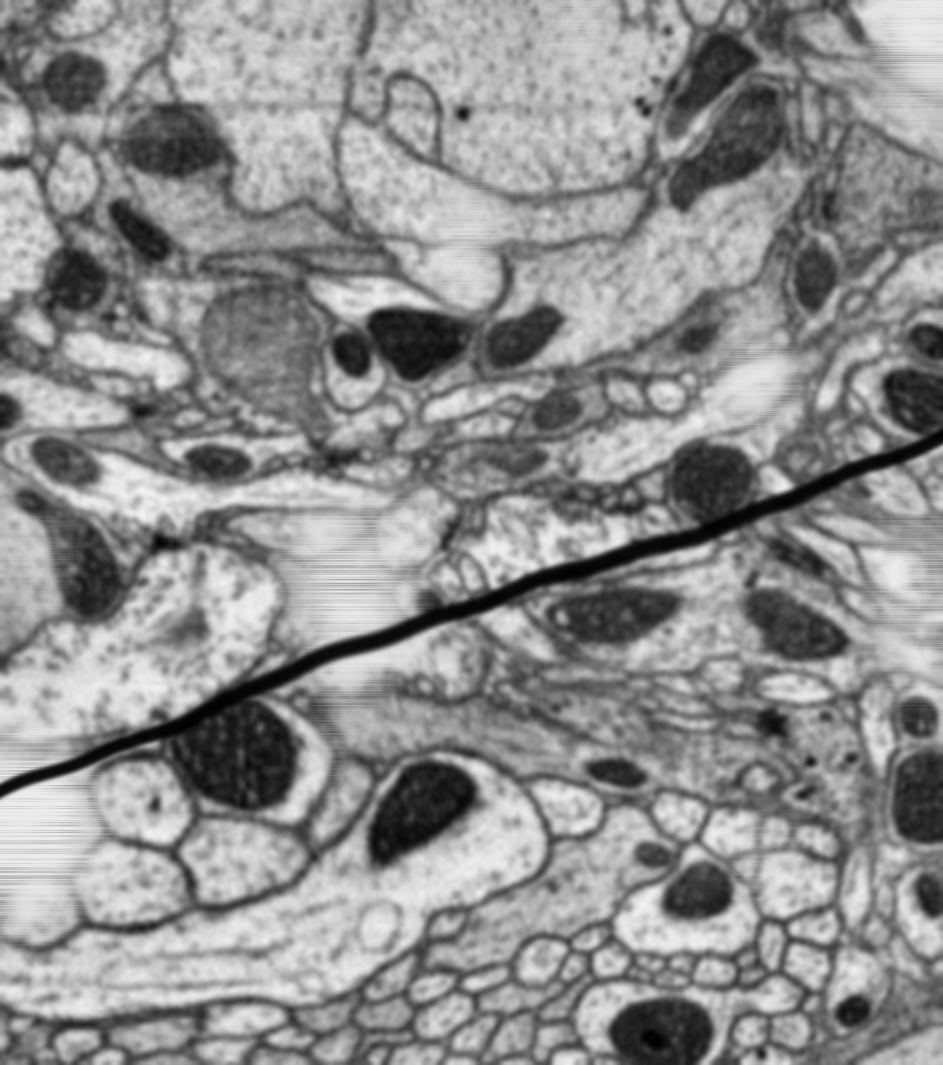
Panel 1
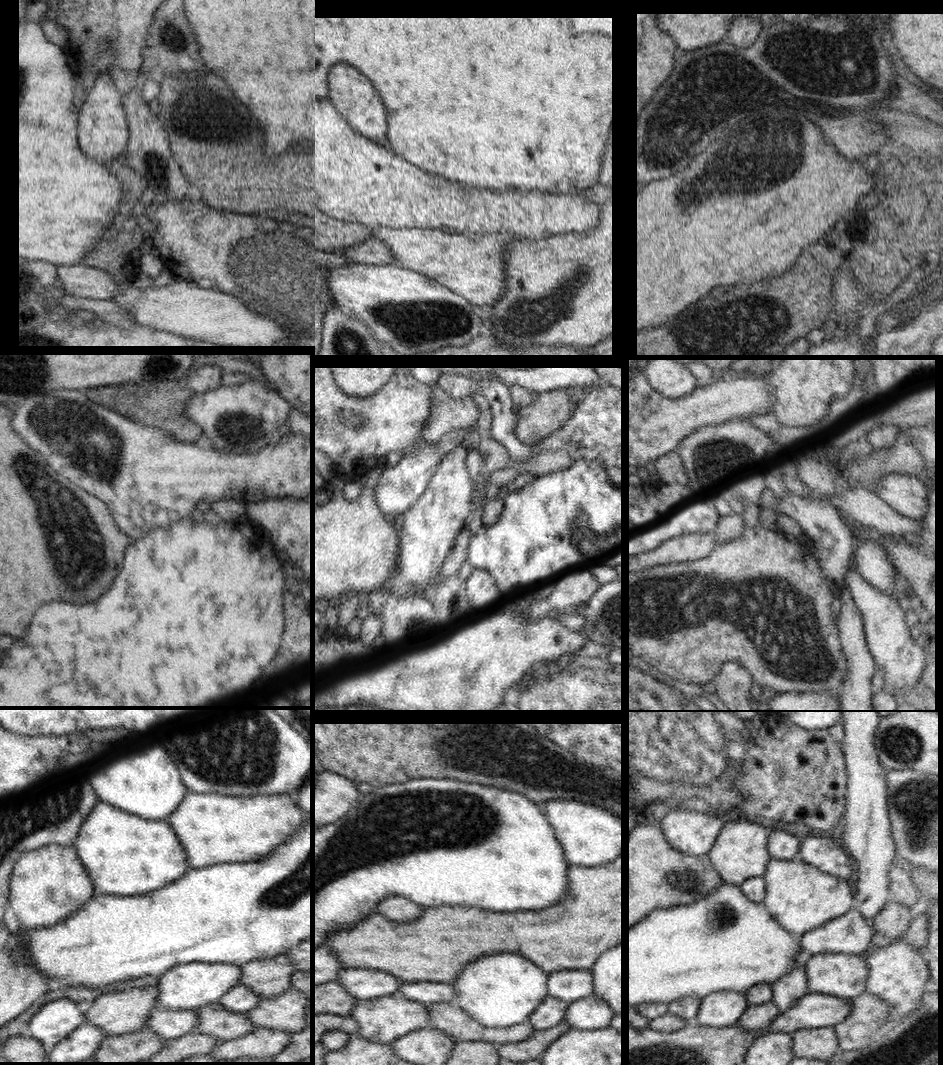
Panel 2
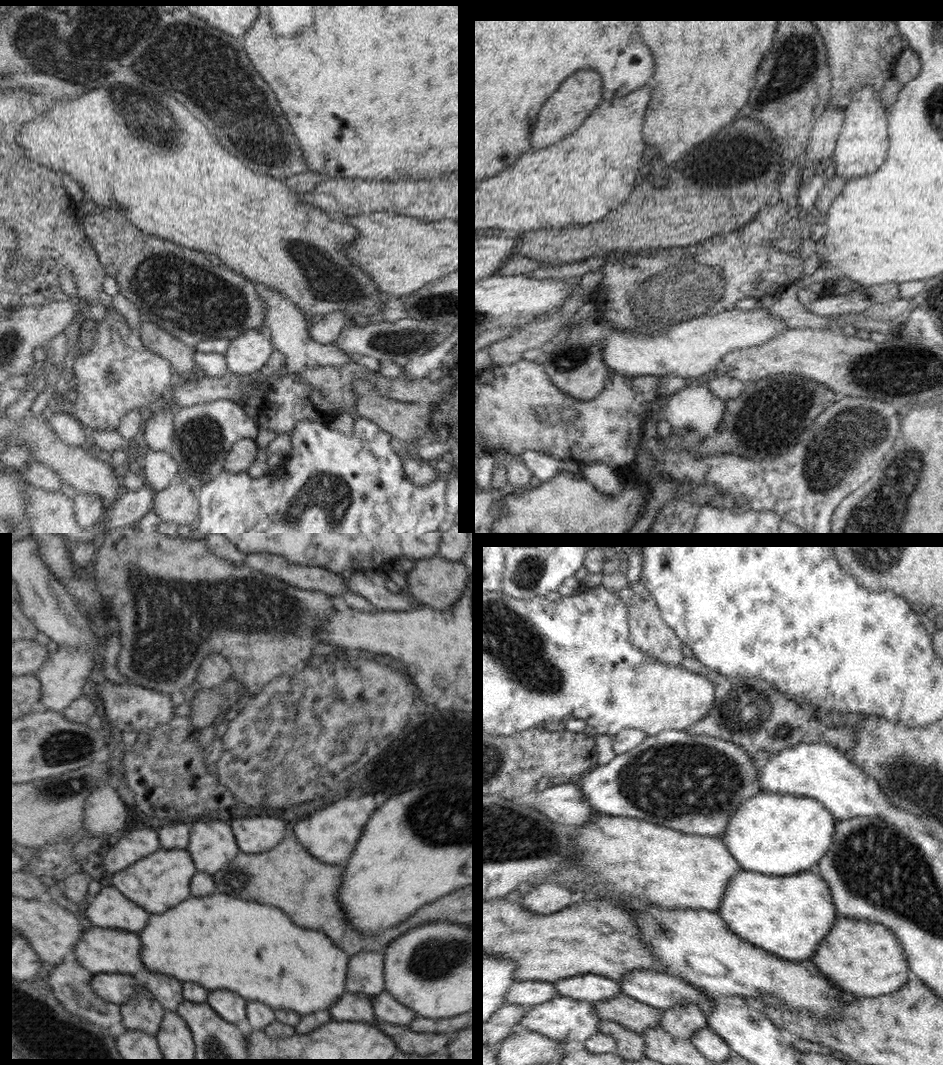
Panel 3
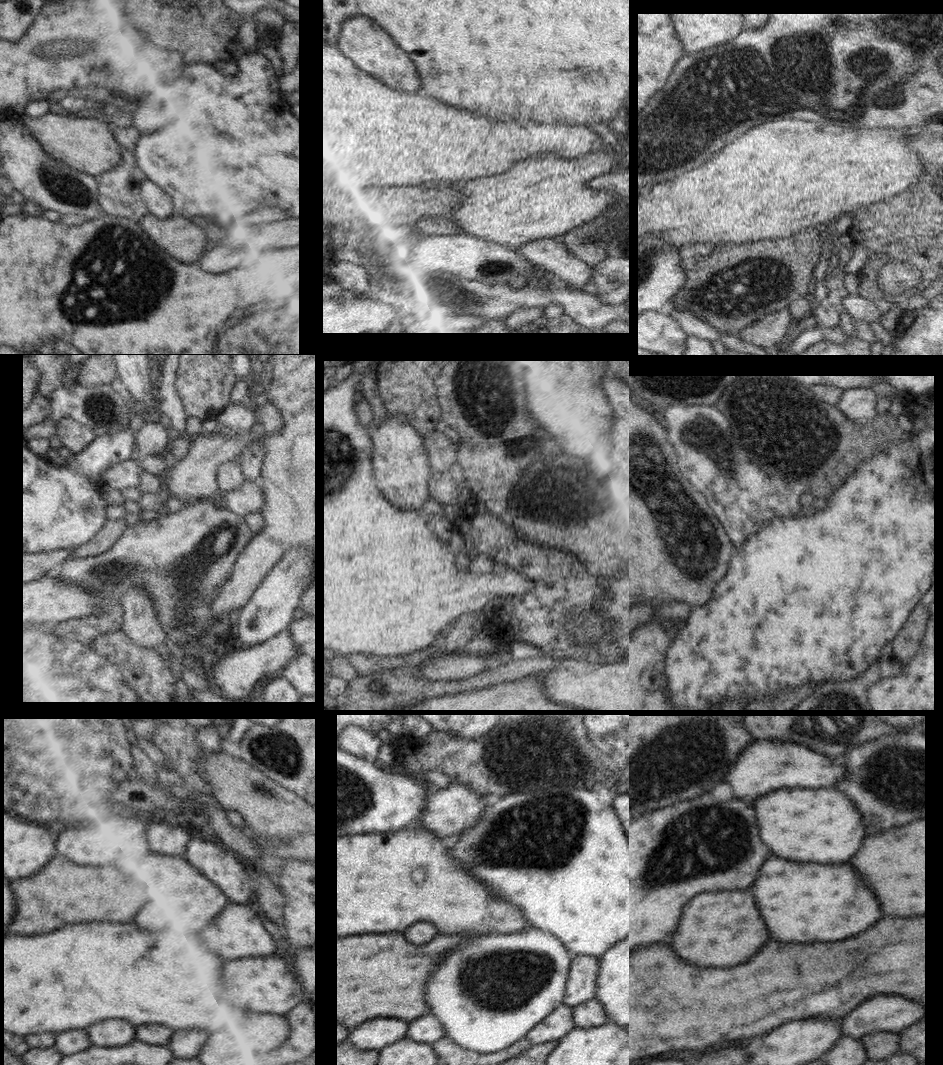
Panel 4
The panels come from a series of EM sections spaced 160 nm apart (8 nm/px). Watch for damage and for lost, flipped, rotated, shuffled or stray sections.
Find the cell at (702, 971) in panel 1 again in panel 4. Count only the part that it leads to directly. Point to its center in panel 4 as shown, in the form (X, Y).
(107, 1033)

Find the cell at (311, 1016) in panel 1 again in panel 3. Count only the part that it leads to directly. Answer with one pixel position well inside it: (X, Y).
(678, 1022)

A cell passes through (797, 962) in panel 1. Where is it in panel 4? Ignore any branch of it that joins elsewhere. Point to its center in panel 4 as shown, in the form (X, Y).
(266, 984)

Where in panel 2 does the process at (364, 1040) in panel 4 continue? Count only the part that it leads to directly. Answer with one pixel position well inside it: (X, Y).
(361, 983)

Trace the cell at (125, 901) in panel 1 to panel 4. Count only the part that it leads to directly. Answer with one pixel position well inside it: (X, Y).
(801, 903)

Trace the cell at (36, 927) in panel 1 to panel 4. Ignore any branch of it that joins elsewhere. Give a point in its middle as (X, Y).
(723, 929)

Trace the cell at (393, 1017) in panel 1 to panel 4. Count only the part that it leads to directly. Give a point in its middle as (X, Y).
(345, 1061)

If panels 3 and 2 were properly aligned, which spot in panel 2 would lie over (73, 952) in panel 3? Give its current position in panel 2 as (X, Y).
(890, 974)

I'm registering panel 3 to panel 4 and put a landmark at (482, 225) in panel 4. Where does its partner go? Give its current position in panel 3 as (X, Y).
(428, 263)

